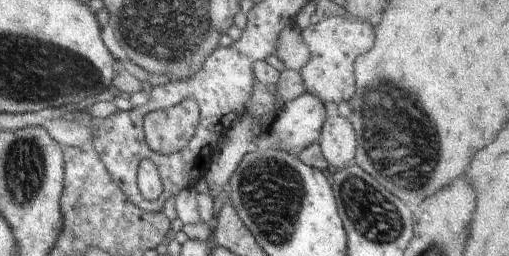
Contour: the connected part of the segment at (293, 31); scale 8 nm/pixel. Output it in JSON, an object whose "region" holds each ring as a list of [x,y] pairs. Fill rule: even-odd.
{"region":[[[295,24],[286,26],[278,34],[275,56],[283,62],[286,69],[300,71],[311,56],[306,42],[303,42],[301,31]]]}

